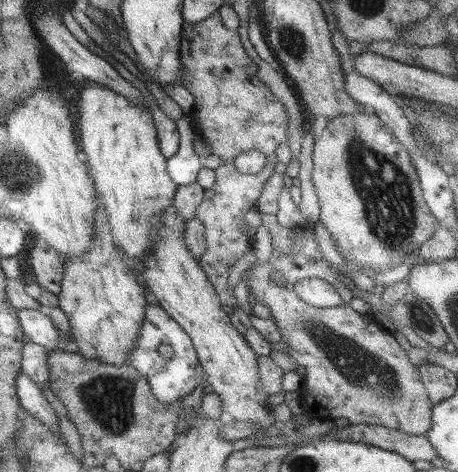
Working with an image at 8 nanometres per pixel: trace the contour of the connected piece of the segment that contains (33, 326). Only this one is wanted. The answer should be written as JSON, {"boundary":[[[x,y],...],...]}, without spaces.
{"boundary":[[[23,309],[17,312],[18,321],[24,335],[32,343],[39,344],[49,351],[57,349],[60,343],[60,330],[55,321],[45,311],[39,309]]]}

